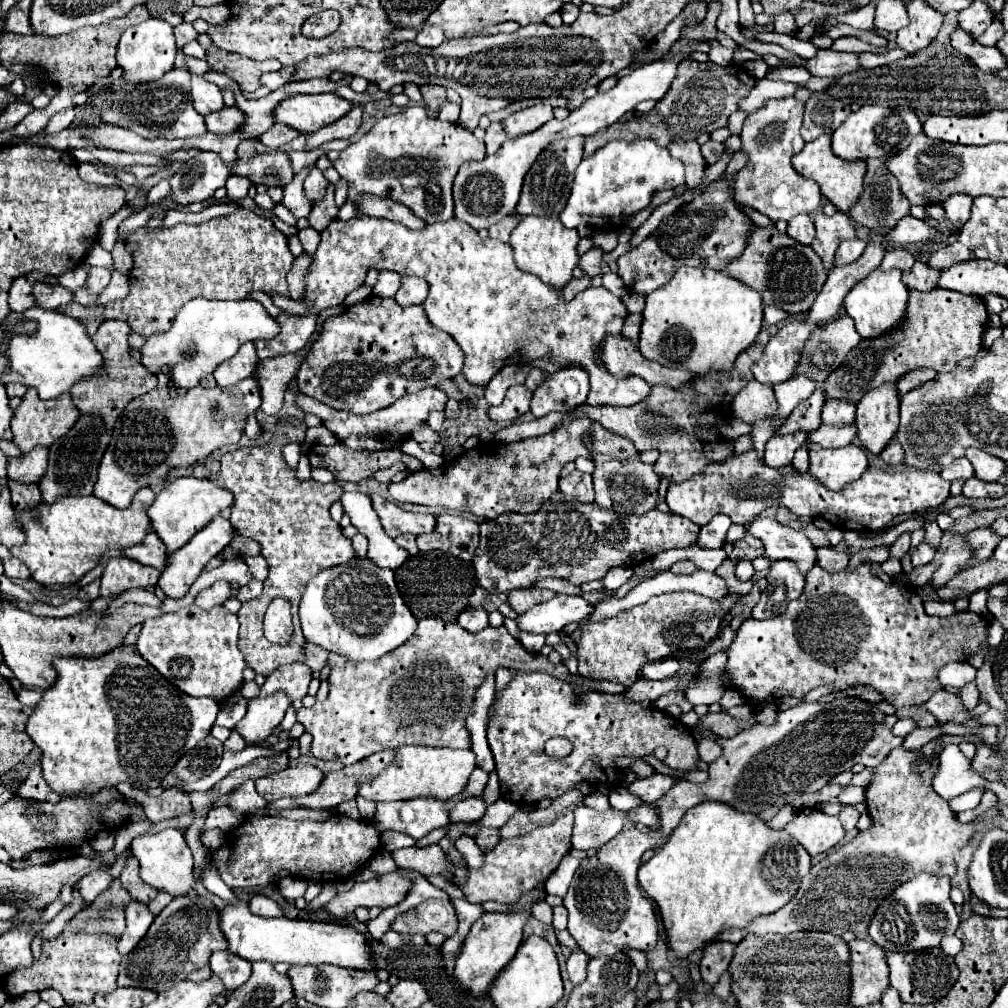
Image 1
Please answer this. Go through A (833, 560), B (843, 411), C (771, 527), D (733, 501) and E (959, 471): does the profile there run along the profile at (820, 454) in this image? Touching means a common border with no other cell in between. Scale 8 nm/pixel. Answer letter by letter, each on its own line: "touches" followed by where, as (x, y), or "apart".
A: apart
B: apart
C: apart
D: touches (832, 489)
E: apart

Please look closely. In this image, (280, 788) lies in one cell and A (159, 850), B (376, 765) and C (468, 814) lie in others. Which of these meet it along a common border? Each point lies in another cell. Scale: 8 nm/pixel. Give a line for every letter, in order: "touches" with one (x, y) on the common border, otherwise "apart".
A: apart
B: touches (312, 791)
C: apart

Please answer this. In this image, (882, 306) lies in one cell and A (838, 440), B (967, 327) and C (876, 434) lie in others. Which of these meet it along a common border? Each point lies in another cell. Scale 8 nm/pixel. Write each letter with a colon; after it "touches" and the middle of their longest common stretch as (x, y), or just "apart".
A: apart
B: touches (898, 327)
C: apart

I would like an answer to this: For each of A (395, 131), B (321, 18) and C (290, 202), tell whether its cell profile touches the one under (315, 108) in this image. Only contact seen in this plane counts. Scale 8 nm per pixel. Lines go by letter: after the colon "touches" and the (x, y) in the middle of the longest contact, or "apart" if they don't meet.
A: apart
B: apart
C: apart

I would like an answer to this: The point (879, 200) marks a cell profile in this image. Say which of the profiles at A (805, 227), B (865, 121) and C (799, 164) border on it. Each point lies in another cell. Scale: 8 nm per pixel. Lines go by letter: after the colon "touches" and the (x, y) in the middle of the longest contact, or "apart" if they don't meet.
A: apart
B: touches (875, 157)
C: touches (862, 187)

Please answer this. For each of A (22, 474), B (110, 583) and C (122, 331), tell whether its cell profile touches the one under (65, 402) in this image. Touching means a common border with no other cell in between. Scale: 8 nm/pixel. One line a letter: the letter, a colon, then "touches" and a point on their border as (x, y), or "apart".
A: touches (35, 447)
B: apart
C: touches (73, 404)

